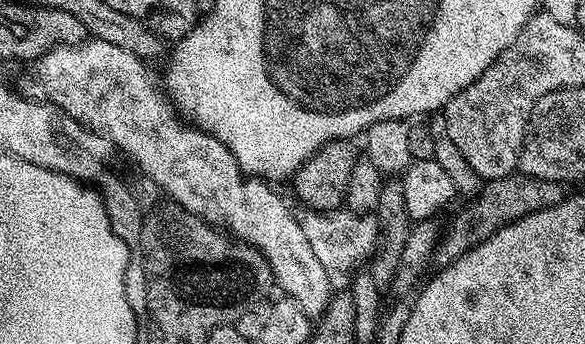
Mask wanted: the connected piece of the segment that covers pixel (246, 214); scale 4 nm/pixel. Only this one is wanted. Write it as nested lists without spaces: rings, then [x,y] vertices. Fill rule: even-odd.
[[[87,40],[79,42],[77,46],[57,46],[37,59],[37,66],[38,82],[49,101],[81,120],[96,135],[110,139],[121,153],[123,150],[166,193],[169,201],[178,203],[210,225],[259,250],[272,268],[277,289],[282,289],[279,291],[283,295],[294,298],[311,320],[321,317],[332,295],[332,274],[324,268],[324,264],[320,264],[316,252],[312,252],[301,221],[296,214],[294,218],[285,200],[270,187],[273,185],[269,181],[243,174],[228,147],[220,144],[220,140],[211,134],[205,134],[203,130],[183,121],[159,79],[157,82],[150,75],[151,67],[145,61],[113,44]]]

